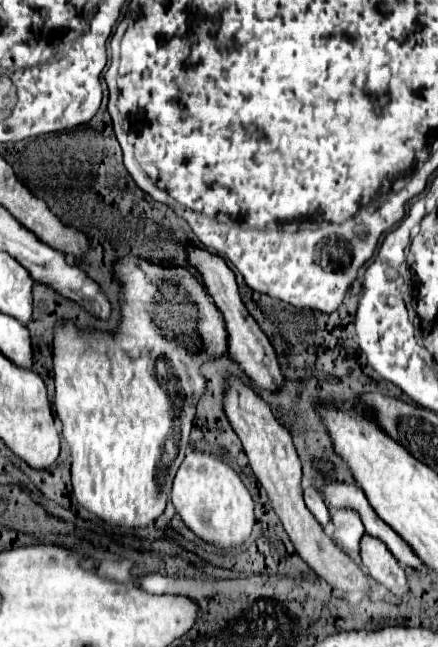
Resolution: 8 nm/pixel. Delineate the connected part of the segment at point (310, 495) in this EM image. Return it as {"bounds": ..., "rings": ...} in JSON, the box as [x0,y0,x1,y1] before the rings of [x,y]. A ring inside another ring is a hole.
{"bounds":[304,488,330,526],"rings":[[[306,488],[306,490],[304,490],[304,502],[306,502],[306,508],[312,512],[312,516],[314,516],[322,526],[326,526],[328,520],[330,520],[330,512],[328,512],[326,502],[322,500],[322,496],[318,496],[318,492],[314,492],[314,488]]]}

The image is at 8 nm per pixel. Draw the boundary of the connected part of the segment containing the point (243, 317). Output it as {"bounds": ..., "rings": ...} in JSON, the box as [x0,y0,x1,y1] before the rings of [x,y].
{"bounds":[188,246,284,390],"rings":[[[190,246],[188,256],[190,256],[190,262],[202,272],[204,286],[206,286],[208,294],[212,296],[214,304],[218,306],[218,310],[222,312],[222,318],[224,318],[226,330],[228,330],[228,352],[230,352],[230,356],[240,364],[240,368],[254,380],[254,384],[258,388],[278,390],[284,384],[284,378],[280,374],[276,352],[274,352],[272,344],[268,342],[266,334],[256,324],[256,320],[244,308],[244,304],[240,300],[240,294],[238,294],[236,280],[234,280],[234,272],[226,266],[226,262],[220,256],[214,256],[214,254],[206,252],[206,250]]]}

